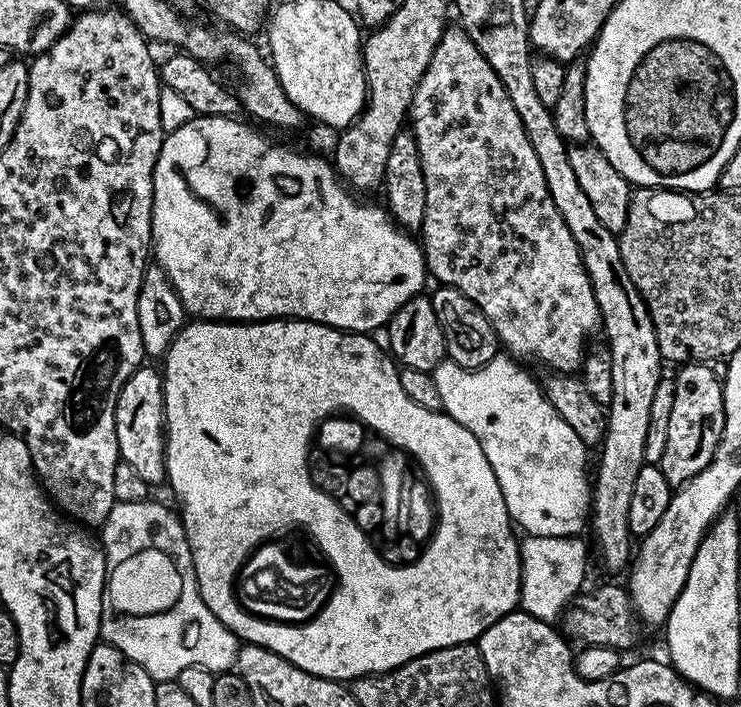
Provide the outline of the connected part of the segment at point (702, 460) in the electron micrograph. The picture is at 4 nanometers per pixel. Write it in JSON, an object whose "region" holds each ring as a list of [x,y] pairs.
{"region":[[[689,362],[674,376],[674,406],[670,406],[666,450],[662,450],[658,465],[662,474],[666,474],[666,482],[673,486],[686,483],[710,466],[724,429],[724,385],[712,368],[715,367],[704,362]]]}

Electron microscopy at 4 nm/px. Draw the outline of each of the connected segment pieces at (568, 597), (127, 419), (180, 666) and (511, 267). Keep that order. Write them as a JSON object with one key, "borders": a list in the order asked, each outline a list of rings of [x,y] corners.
{"borders":[[[[530,536],[520,540],[519,607],[534,618],[556,622],[578,593],[585,587],[584,571],[588,568],[590,548],[575,536]]],[[[149,366],[137,368],[134,374],[122,386],[122,390],[116,399],[116,433],[118,434],[118,450],[123,463],[129,464],[132,469],[150,486],[164,484],[168,467],[164,457],[164,378],[159,371],[156,372]]],[[[149,498],[142,502],[126,502],[125,504],[113,504],[106,522],[102,525],[104,540],[104,558],[110,571],[104,581],[104,605],[100,615],[100,635],[103,643],[113,644],[126,658],[130,658],[135,664],[140,664],[152,675],[153,680],[175,680],[178,673],[186,670],[186,666],[201,664],[206,670],[213,674],[229,671],[235,665],[238,651],[238,641],[234,633],[231,632],[206,606],[206,602],[200,596],[200,587],[196,581],[196,571],[192,565],[192,551],[188,545],[188,535],[184,532],[184,521],[175,511],[172,512],[164,504],[155,504],[155,499]]],[[[459,26],[445,27],[442,38],[438,42],[418,86],[414,90],[412,105],[408,110],[410,131],[414,134],[418,146],[418,158],[422,162],[422,178],[426,178],[426,214],[419,235],[424,235],[422,247],[427,271],[441,285],[456,288],[466,298],[470,298],[486,314],[490,326],[494,326],[496,339],[502,345],[505,353],[513,357],[533,356],[540,364],[545,364],[556,374],[579,373],[580,365],[584,363],[588,339],[602,328],[602,317],[598,310],[598,302],[594,298],[594,290],[590,278],[586,274],[586,266],[582,262],[582,254],[578,250],[578,242],[574,242],[574,234],[562,222],[562,214],[554,206],[548,196],[546,174],[542,174],[542,162],[538,162],[538,154],[534,154],[534,146],[530,146],[530,138],[526,138],[526,130],[522,126],[522,118],[518,118],[518,110],[510,102],[502,82],[498,82],[498,74],[490,67],[490,62],[482,58],[482,50],[474,46],[471,38]]]]}

